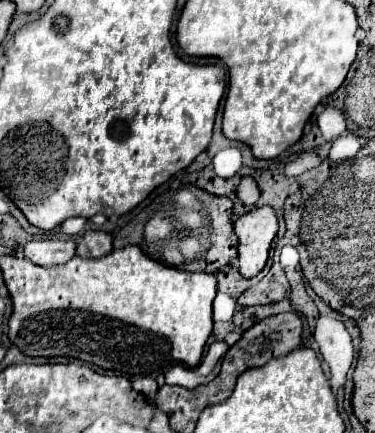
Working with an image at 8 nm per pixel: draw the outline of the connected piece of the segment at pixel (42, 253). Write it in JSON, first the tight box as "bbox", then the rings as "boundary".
{"bbox":[24,238,76,266],"boundary":[[[72,238],[66,240],[34,240],[26,244],[24,256],[38,266],[56,266],[68,262],[76,254],[76,242]]]}

